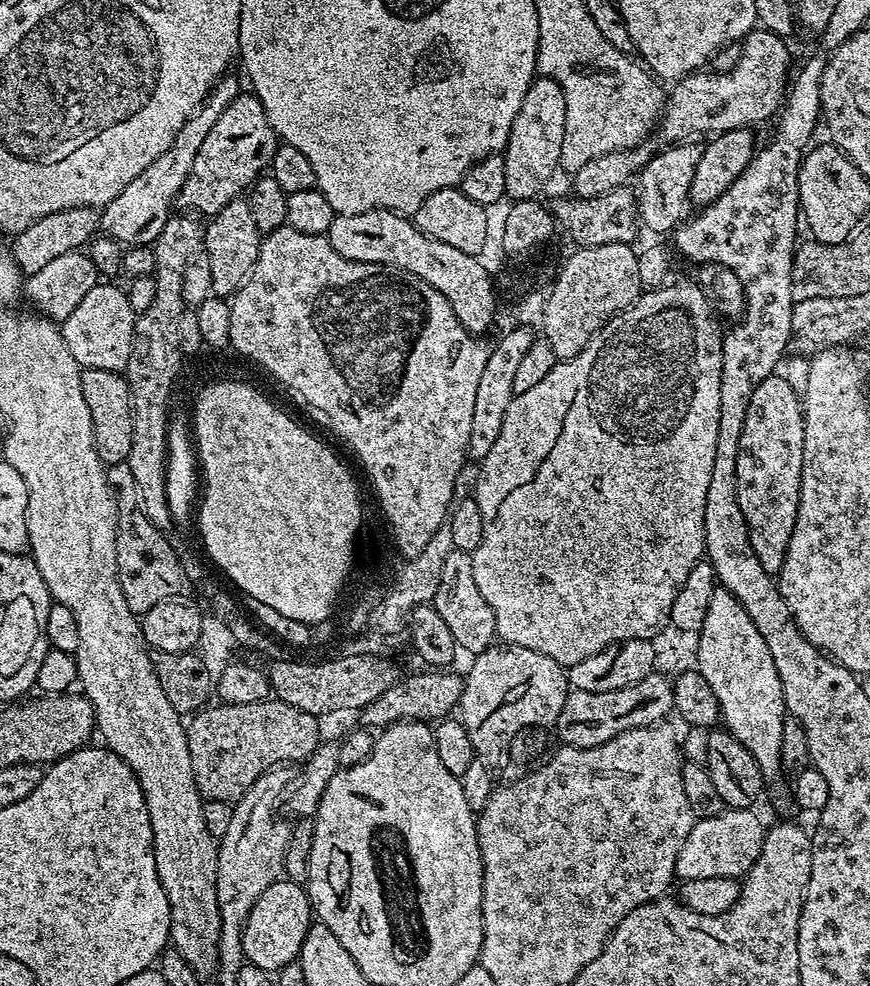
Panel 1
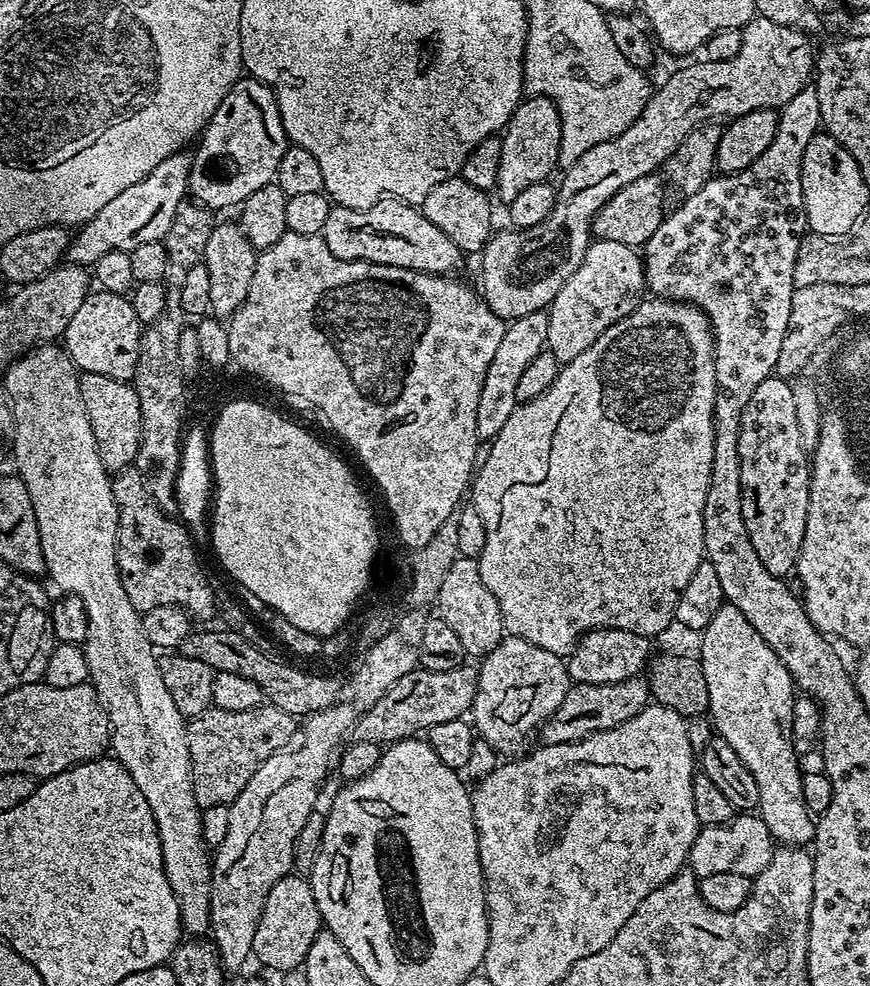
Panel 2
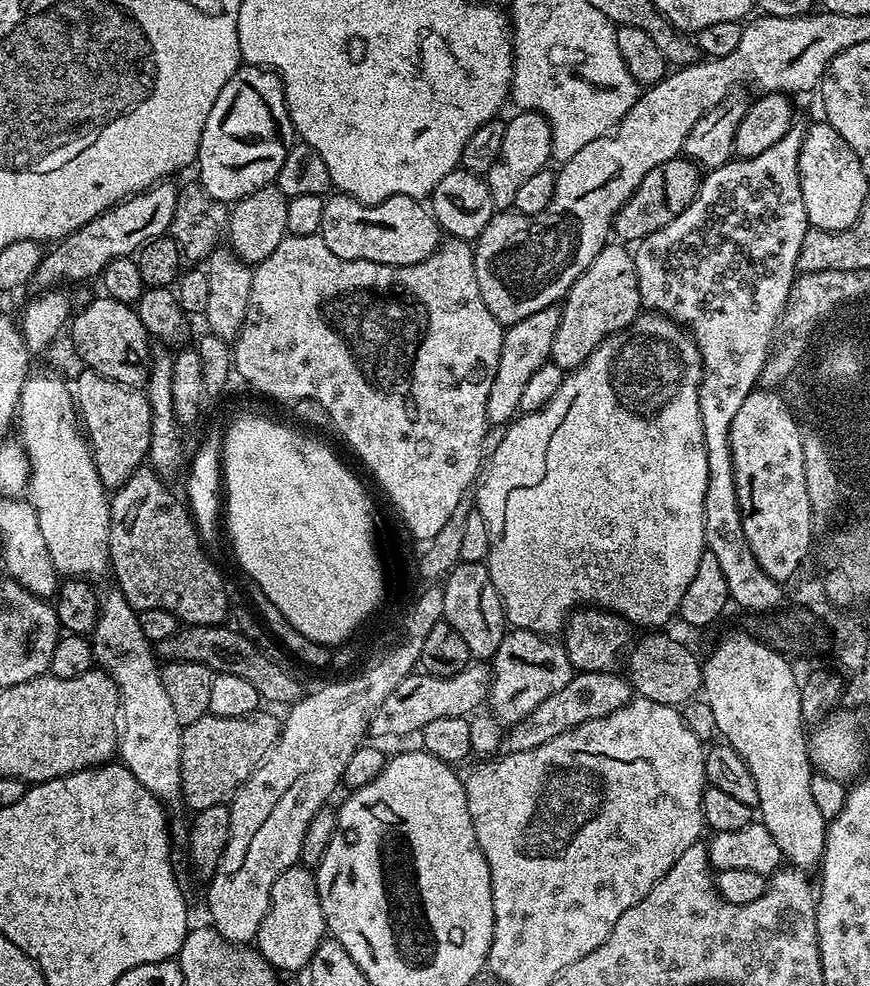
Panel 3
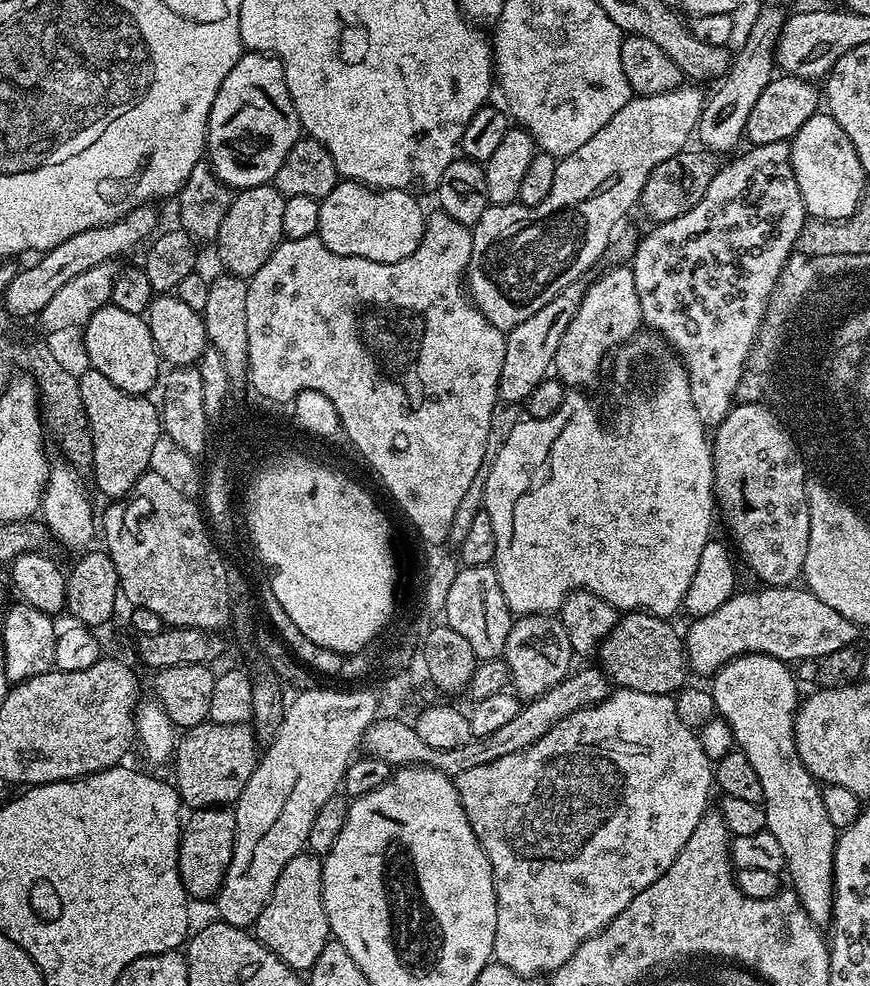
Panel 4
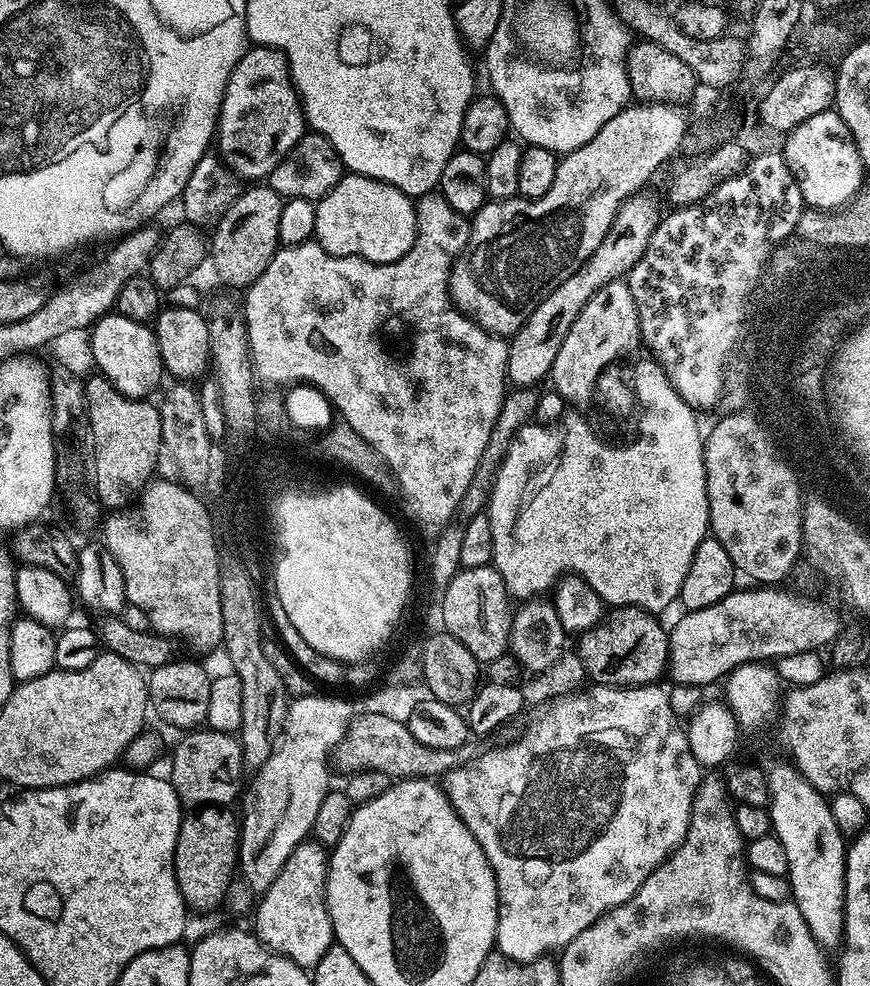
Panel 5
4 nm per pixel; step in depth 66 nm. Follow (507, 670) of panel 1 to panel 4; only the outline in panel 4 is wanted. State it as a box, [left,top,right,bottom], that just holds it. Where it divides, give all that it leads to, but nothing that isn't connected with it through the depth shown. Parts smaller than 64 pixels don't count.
[503,613,574,700]

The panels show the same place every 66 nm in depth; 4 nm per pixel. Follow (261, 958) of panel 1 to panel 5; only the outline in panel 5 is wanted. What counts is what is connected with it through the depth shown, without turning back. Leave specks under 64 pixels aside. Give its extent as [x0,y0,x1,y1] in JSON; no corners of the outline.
[254,842,334,970]

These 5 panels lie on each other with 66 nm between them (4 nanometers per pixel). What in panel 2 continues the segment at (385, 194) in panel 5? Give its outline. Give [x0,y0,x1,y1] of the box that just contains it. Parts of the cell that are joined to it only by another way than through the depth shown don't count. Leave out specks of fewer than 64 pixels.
[323,198,462,276]

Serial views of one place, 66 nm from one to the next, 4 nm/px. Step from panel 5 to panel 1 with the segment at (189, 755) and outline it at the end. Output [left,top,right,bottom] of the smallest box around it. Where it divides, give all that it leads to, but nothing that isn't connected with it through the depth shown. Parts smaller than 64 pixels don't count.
[186,698,321,801]

